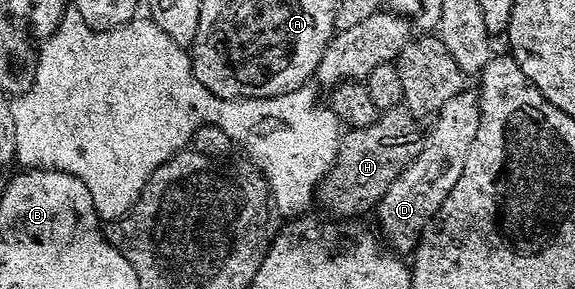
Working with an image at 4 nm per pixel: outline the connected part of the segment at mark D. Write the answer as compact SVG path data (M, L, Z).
M470 88L461 89L434 115L433 122L435 127L426 131L421 152L417 152L401 176L389 184L377 207L378 233L382 241L395 252L414 251L427 225L441 204L445 204L445 196L449 196L449 192L453 192L453 184L461 180L461 172L465 172L465 156L471 154L473 140L477 140L477 128L481 124L478 93Z

